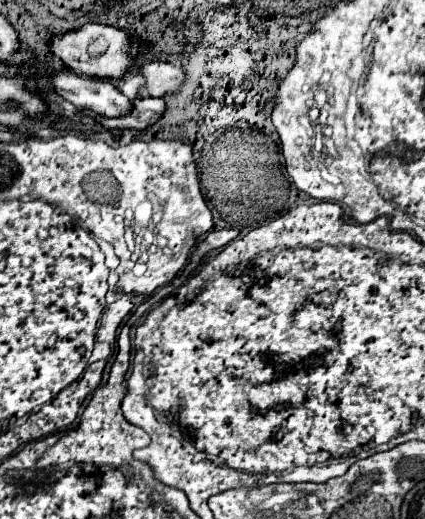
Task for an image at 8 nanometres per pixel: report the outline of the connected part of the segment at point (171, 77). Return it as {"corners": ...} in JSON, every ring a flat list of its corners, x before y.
{"corners":[[150,61,136,65,136,71,146,79,146,93,150,97,162,97,168,91,176,91,184,83,184,73,180,67,164,61]]}

